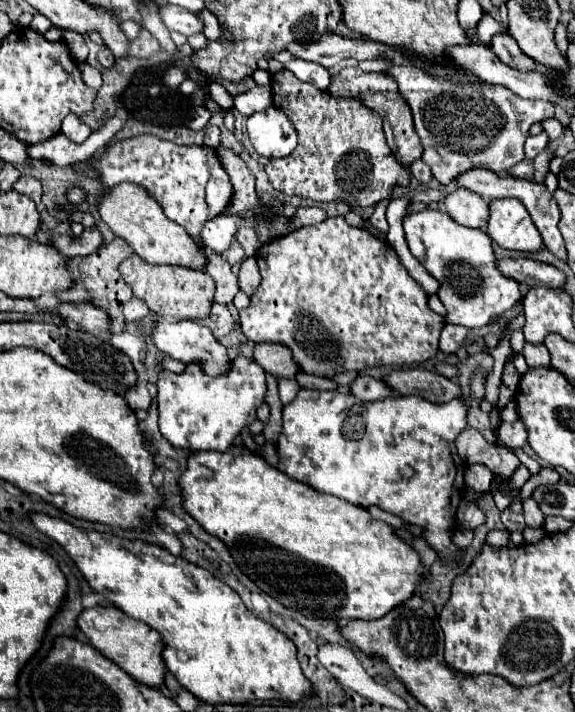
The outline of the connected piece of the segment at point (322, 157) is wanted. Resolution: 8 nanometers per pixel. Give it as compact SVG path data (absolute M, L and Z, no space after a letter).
M283 69L271 77L271 89L273 89L273 105L281 109L295 125L299 133L299 145L293 151L293 155L283 159L271 159L265 167L271 185L285 193L285 195L297 195L303 199L313 201L343 201L347 205L375 205L383 199L389 199L395 185L405 187L409 183L407 169L393 159L393 153L389 151L389 145L385 143L383 123L381 117L365 107L355 97L331 97L327 91L321 91L301 79L297 79L289 69Z

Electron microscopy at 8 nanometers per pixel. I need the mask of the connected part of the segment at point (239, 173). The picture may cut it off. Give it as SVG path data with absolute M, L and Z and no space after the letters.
M221 147L219 159L221 159L221 165L225 167L225 171L229 173L231 183L233 183L233 203L229 203L227 215L247 213L249 209L255 209L257 215L265 215L267 207L259 207L257 205L255 177L247 169L247 165L241 161L241 157L235 155L233 151Z

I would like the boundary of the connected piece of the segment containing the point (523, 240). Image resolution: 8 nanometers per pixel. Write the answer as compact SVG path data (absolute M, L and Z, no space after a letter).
M493 199L489 203L487 235L503 249L535 253L543 247L537 227L517 199Z

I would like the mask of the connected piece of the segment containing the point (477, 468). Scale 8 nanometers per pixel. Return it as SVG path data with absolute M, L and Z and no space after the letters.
M471 464L465 470L465 484L474 488L475 491L488 492L492 478L492 471L483 464Z

